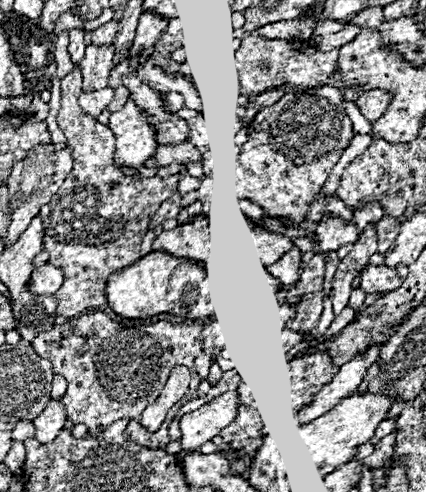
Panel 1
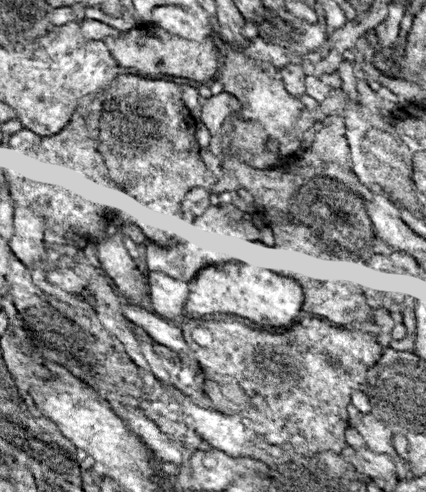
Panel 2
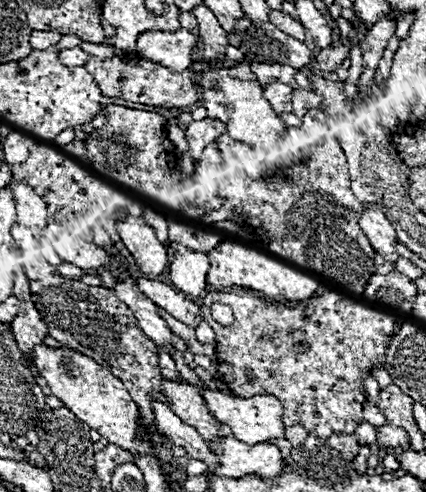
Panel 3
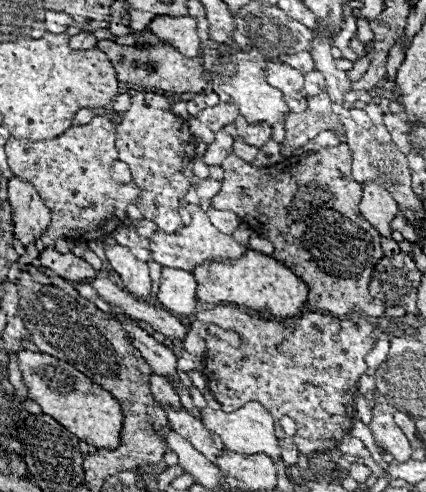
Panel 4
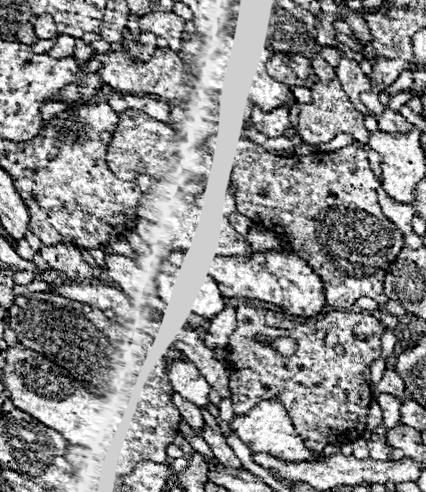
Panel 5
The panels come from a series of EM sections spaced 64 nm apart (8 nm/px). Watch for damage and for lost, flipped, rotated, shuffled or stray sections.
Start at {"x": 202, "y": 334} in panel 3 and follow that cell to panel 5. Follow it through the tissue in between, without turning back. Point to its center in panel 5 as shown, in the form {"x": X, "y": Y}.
{"x": 221, "y": 328}

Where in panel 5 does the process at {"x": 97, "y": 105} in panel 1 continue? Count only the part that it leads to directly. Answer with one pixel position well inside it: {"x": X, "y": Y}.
{"x": 324, "y": 71}

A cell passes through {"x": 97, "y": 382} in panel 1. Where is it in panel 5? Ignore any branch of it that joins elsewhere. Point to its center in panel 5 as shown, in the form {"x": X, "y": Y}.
{"x": 327, "y": 396}

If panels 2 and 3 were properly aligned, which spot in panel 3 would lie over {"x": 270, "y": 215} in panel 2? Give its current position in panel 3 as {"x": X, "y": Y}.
{"x": 267, "y": 230}

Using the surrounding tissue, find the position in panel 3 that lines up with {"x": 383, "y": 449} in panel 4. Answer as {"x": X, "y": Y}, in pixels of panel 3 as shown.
{"x": 396, "y": 436}

